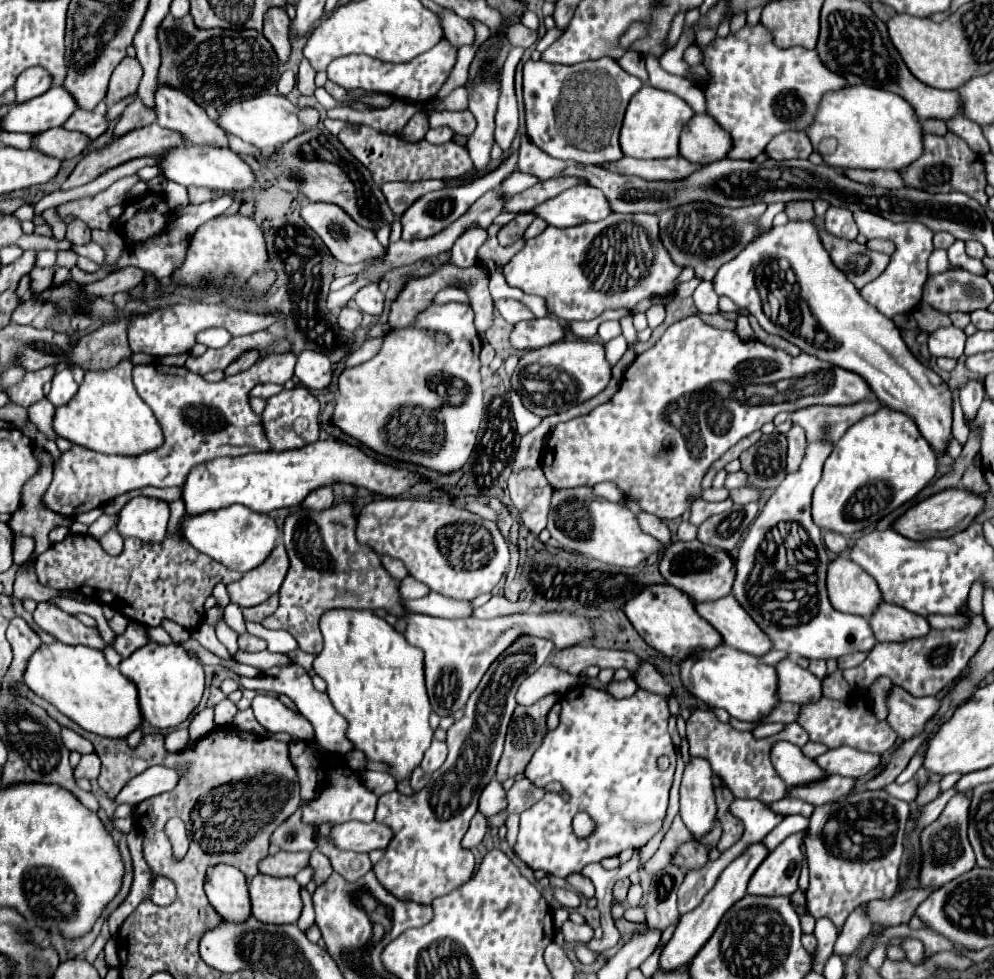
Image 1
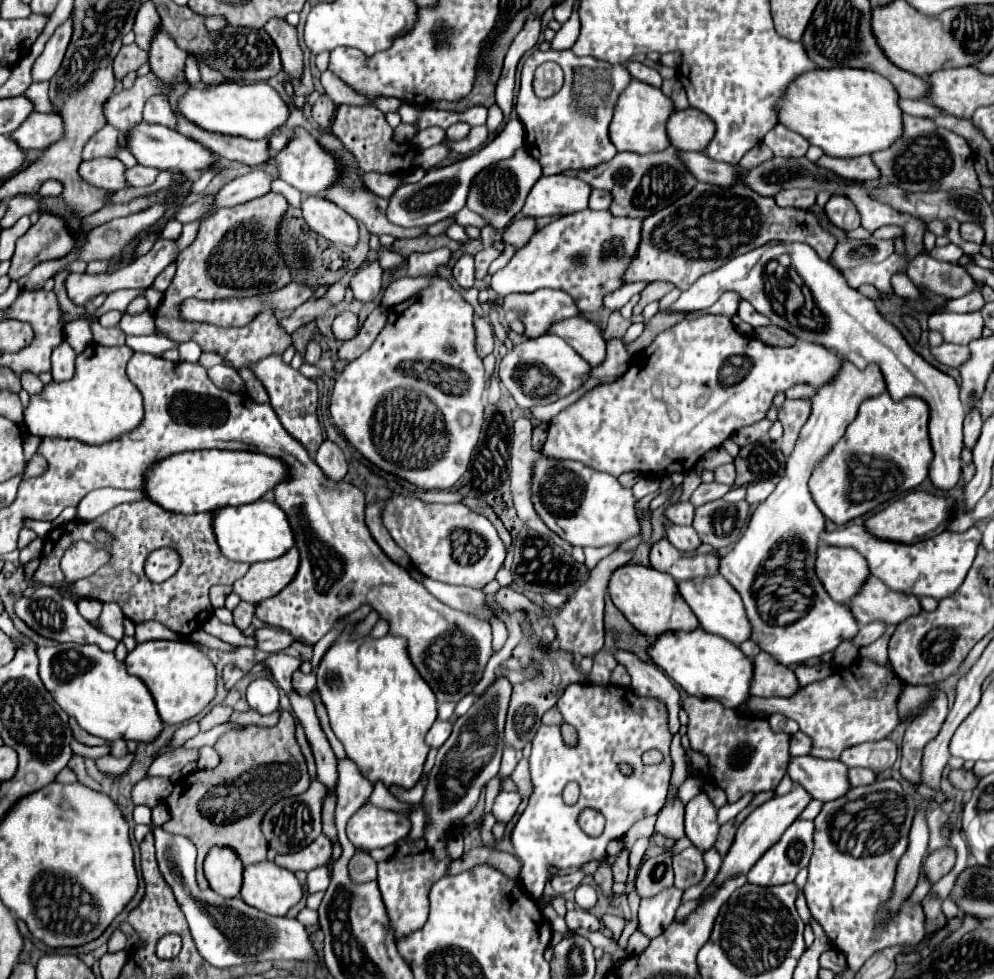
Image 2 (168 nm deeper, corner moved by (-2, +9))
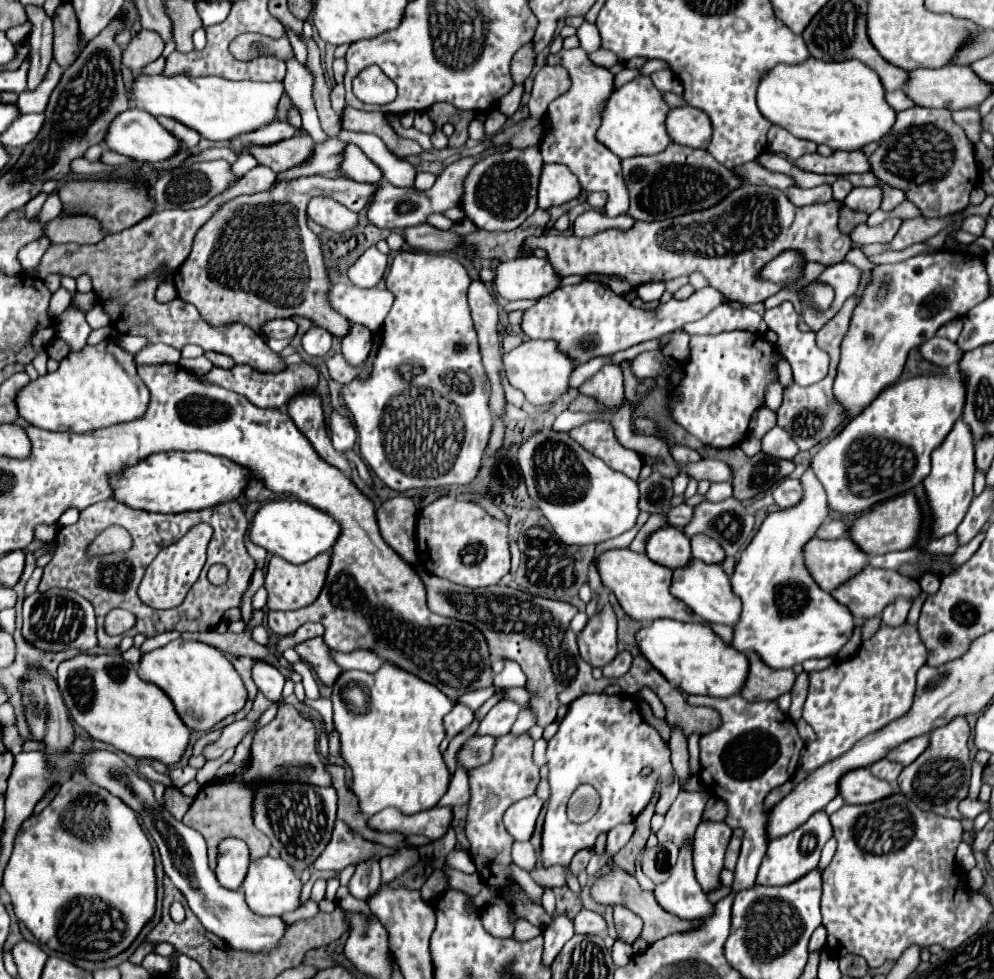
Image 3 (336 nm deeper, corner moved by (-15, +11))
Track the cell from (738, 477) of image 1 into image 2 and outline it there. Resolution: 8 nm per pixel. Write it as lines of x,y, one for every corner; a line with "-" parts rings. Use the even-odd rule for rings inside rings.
729,463
729,465
715,467
715,469
713,469
713,475
715,475
715,481
717,481
717,483
733,485
733,481
735,481
735,465

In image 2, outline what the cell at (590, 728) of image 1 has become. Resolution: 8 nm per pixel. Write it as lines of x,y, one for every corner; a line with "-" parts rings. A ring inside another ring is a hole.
577,683
569,685
565,693
557,701
557,709
563,717
565,723
573,725
579,735
579,745
577,747
567,747
561,737
561,727
551,725
551,727
539,727
535,739
533,739
533,749
529,757
529,769
531,769
531,781
533,781
533,795
529,799
527,809
519,817
511,841
515,847
515,855
519,857
523,869
519,883
523,883
523,891
531,895
531,899
539,901
543,887
541,887
541,873
547,873
549,867
557,869
567,869
567,867
579,867
585,865
587,861
593,859
603,859
605,857
605,847
613,839
621,839
627,829
649,815
655,815
667,797
669,791
669,779
671,779
671,757
669,757
669,745
671,745
671,733
667,729
667,713
663,703
657,699
645,699
637,697
629,687
619,687
619,685
591,685
591,683
-
649,749
659,749
663,753
663,761
655,765
645,765
641,761
641,755
-
619,763
631,763
633,775
625,777
619,771
-
569,781
577,781
581,787
581,797
577,805
565,805
561,799
561,791
-
583,809
595,809
605,817
605,831
599,837
589,837
581,831
577,819

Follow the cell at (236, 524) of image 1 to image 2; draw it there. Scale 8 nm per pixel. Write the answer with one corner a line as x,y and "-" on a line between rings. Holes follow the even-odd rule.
253,501
239,507
223,507
215,511
213,529
217,535
217,543
227,559
241,561
241,563
257,563
257,561
269,561
285,555
291,547
295,547
295,537
291,531
291,525
287,521
287,515
279,505
273,501

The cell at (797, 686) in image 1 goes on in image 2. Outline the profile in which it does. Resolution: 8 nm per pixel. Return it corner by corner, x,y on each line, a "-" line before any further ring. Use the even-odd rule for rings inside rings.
757,653
753,657
753,681
749,693
755,697
791,697
799,691
795,673
773,661
771,655

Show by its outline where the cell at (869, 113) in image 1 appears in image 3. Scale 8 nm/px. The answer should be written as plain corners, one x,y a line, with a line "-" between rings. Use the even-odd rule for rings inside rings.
810,57
804,65
778,65
760,81
756,101
764,117
768,117
774,125
788,129
800,139
808,139
818,145
824,143
834,151
858,151
868,143
876,143
886,137
896,123
896,111
886,101
886,91
880,77
856,59
828,63

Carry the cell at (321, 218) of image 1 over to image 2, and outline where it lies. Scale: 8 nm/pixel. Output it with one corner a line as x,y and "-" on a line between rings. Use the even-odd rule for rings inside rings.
307,197
301,203
303,219
311,227
311,231
323,235
331,243
355,247
359,239
357,221
337,207
335,203
323,199
323,197

